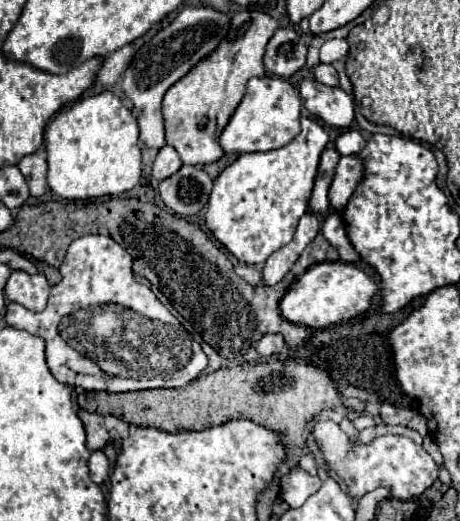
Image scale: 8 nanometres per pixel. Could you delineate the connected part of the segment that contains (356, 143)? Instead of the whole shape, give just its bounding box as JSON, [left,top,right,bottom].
[335,130,365,156]

